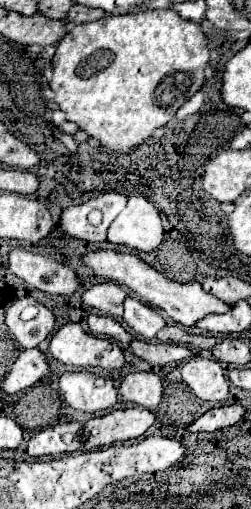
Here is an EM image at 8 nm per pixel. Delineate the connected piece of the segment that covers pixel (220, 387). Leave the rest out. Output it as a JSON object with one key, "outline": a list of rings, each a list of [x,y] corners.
{"outline":[[[202,357],[190,359],[182,367],[182,379],[190,387],[190,391],[202,401],[222,403],[230,395],[224,371],[214,359],[202,359]]]}

